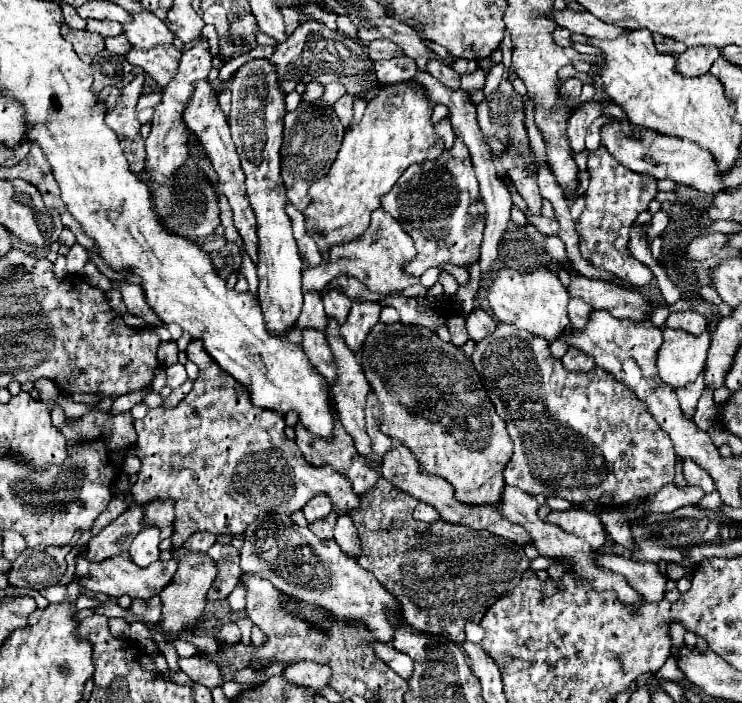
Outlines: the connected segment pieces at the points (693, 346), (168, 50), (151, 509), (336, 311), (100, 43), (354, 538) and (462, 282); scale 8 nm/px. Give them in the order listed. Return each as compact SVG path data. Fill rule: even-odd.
M664 328L664 342L656 356L656 368L662 382L680 388L696 380L704 370L706 352L710 346L710 336L690 336L684 330Z
M164 44L162 48L152 48L150 52L138 52L130 50L128 60L134 66L142 66L146 74L162 88L166 90L168 84L176 78L178 64L180 64L182 52L178 52L174 46Z
M156 500L146 504L144 524L158 524L162 538L170 538L174 532L174 500Z
M328 288L320 296L322 296L322 302L324 302L326 314L334 316L334 320L338 320L342 324L342 320L346 320L346 312L350 310L352 300L340 288Z
M62 24L62 36L66 40L70 40L76 54L86 64L90 64L94 56L104 50L104 36L100 36L100 34L94 34L88 30L72 30L66 24Z
M340 514L336 520L336 528L334 528L334 538L338 542L338 546L352 558L362 556L362 546L360 546L360 538L356 534L354 522L350 520L350 516Z
M442 263L438 267L452 275L460 286L465 286L470 281L470 274L464 268L457 267L451 263Z

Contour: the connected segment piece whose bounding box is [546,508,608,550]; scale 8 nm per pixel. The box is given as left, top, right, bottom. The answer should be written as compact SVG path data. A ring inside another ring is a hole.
M572 508L566 512L550 512L546 516L546 522L560 526L568 534L576 534L584 538L592 546L592 550L600 550L608 536L606 528L602 526L600 516L580 510L580 508Z

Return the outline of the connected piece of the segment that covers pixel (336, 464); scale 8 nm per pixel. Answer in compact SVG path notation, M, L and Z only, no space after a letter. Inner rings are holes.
M296 424L294 430L296 430L296 444L304 454L306 462L312 466L330 464L336 472L344 474L352 466L354 456L358 454L354 448L354 440L350 440L342 424L338 424L338 432L334 432L334 444L326 444L326 440L318 440L318 436L306 432L302 424Z

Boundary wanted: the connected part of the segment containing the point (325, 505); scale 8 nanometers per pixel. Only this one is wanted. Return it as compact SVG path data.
M326 494L314 496L314 498L308 500L308 504L302 508L302 512L304 512L308 524L312 524L312 522L316 522L318 518L326 516L330 510L332 510L332 504L330 504L330 498L328 498Z

